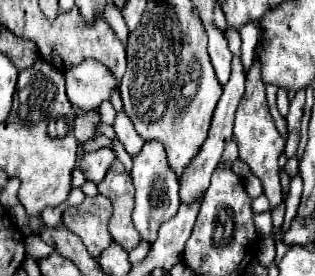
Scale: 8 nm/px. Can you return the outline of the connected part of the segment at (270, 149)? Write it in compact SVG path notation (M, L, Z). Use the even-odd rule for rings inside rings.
M257 58L247 74L247 84L245 84L245 96L235 112L235 128L233 134L237 138L237 146L239 146L239 158L251 168L251 172L261 180L263 184L263 194L269 198L271 210L277 208L283 200L281 196L281 184L279 184L279 156L285 148L285 140L281 138L281 134L275 128L275 122L269 114L267 108L267 100L265 100L265 86L261 84L261 74L259 74L259 64Z

